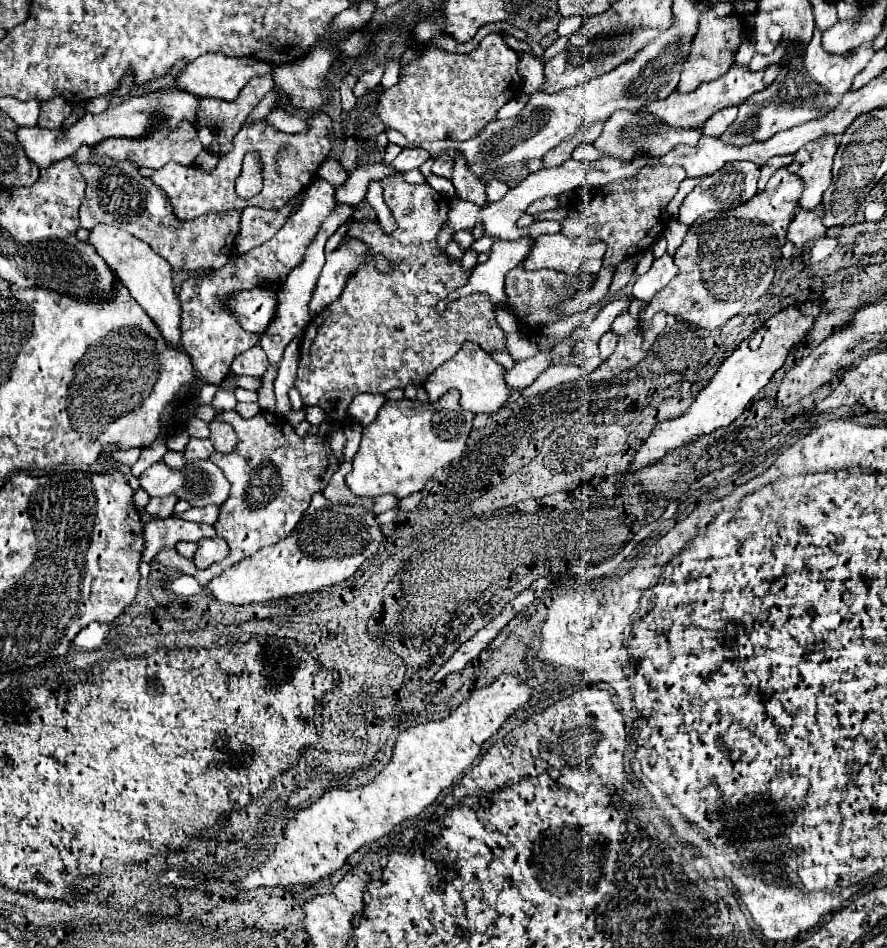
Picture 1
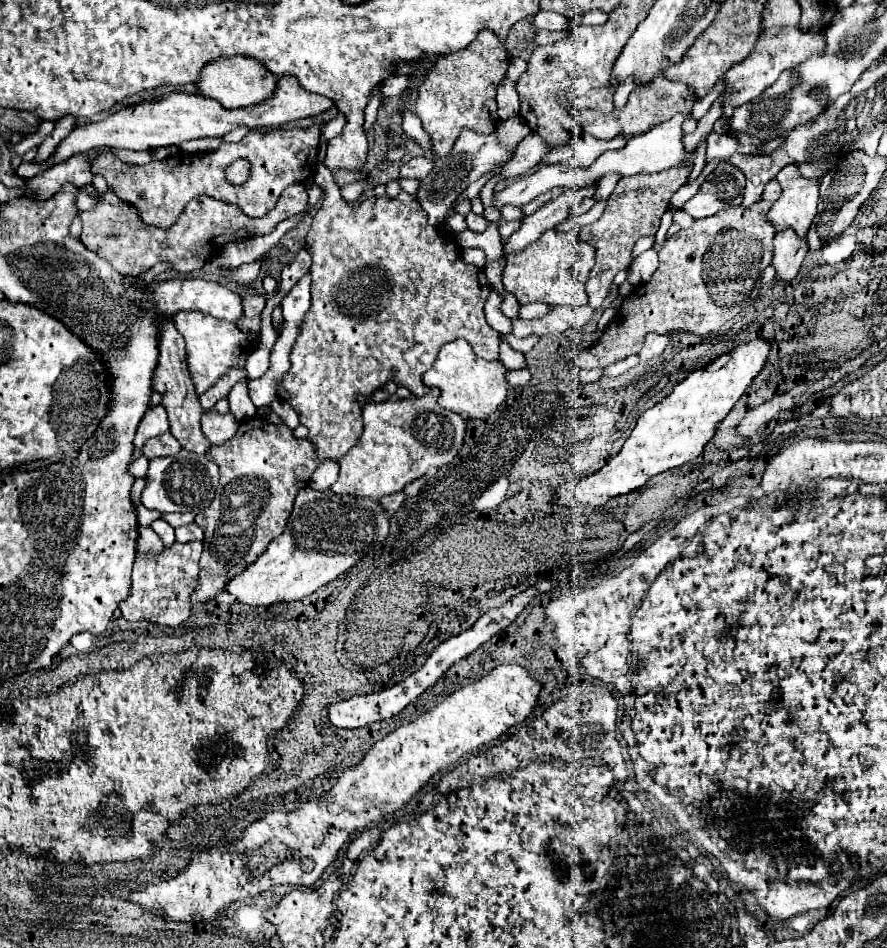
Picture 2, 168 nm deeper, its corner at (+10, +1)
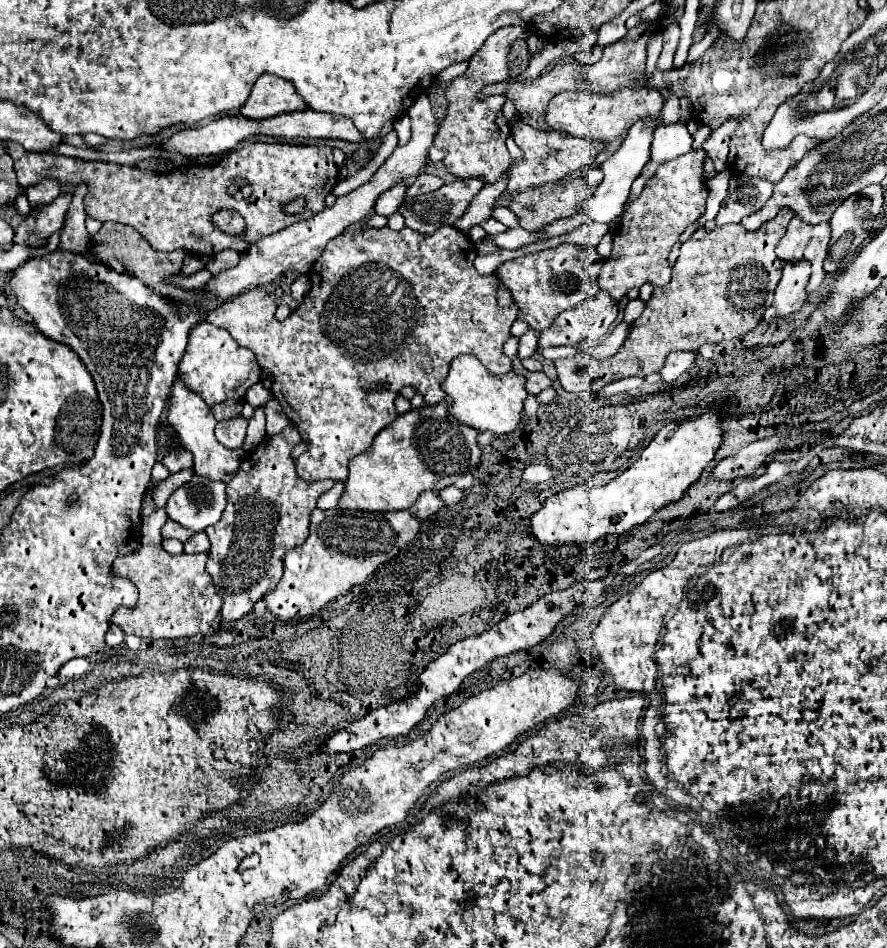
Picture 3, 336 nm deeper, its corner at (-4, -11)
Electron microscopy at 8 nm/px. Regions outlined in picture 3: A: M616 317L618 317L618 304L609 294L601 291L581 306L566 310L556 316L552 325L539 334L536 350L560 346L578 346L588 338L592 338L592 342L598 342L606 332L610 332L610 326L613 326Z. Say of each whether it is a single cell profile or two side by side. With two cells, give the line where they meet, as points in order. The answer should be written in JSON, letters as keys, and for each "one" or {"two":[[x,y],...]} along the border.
{"A":"one"}

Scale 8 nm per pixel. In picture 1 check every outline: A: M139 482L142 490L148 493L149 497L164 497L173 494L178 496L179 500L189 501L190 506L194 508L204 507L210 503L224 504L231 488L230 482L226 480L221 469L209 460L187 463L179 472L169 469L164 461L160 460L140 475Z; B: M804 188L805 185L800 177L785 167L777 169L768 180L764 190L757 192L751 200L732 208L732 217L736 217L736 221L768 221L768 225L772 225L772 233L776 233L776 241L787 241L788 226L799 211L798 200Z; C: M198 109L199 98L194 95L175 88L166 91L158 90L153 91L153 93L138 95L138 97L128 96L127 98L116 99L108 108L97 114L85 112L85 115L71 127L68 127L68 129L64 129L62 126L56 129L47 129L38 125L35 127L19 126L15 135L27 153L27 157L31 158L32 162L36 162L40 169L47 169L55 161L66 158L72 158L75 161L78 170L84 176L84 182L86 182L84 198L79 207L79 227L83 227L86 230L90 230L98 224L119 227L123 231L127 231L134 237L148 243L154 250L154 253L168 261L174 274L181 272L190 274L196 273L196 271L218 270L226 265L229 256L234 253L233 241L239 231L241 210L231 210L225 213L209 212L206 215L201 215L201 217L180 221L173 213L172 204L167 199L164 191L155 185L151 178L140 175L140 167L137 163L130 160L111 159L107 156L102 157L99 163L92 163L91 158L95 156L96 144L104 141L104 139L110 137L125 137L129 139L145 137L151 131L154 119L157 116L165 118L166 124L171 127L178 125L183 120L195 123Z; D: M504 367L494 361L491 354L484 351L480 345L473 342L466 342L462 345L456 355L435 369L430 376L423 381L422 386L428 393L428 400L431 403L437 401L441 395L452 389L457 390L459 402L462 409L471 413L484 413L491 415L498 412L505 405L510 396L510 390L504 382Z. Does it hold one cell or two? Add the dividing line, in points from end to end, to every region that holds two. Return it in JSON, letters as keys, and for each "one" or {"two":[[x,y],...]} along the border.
{"A":"one","B":"one","C":{"two":[[94,146],[82,144],[70,157]]},"D":"one"}

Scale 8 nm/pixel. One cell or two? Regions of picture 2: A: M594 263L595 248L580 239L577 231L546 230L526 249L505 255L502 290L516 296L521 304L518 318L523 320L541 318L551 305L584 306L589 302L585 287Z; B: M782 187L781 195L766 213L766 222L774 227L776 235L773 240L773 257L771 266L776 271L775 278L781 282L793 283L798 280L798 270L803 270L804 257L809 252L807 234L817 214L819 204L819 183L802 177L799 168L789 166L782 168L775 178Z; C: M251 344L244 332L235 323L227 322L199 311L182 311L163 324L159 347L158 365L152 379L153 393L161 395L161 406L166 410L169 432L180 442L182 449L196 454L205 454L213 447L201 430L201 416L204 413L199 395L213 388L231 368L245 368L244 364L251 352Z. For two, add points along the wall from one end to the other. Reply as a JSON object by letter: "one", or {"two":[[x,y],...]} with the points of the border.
{"A":{"two":[[521,305],[535,301],[550,305]]},"B":{"two":[[777,232],[792,230],[800,238],[806,239]]},"C":{"two":[[173,319],[173,325],[184,343],[185,361],[189,376],[194,389],[199,394]]}}

